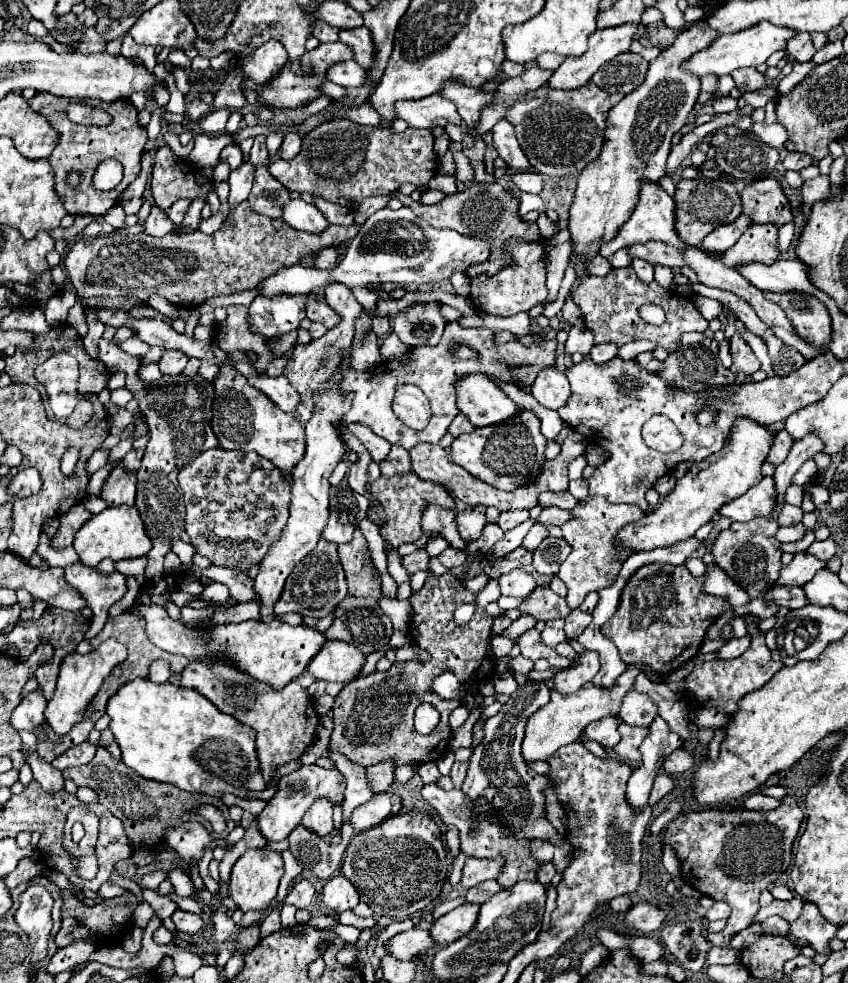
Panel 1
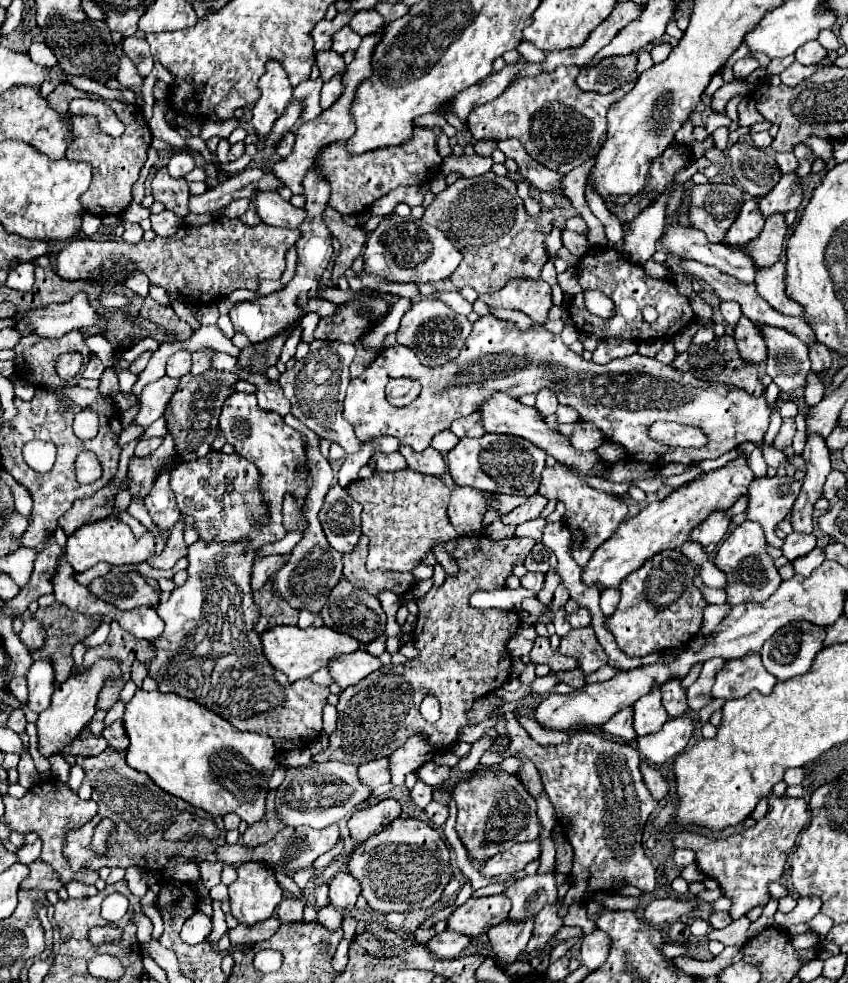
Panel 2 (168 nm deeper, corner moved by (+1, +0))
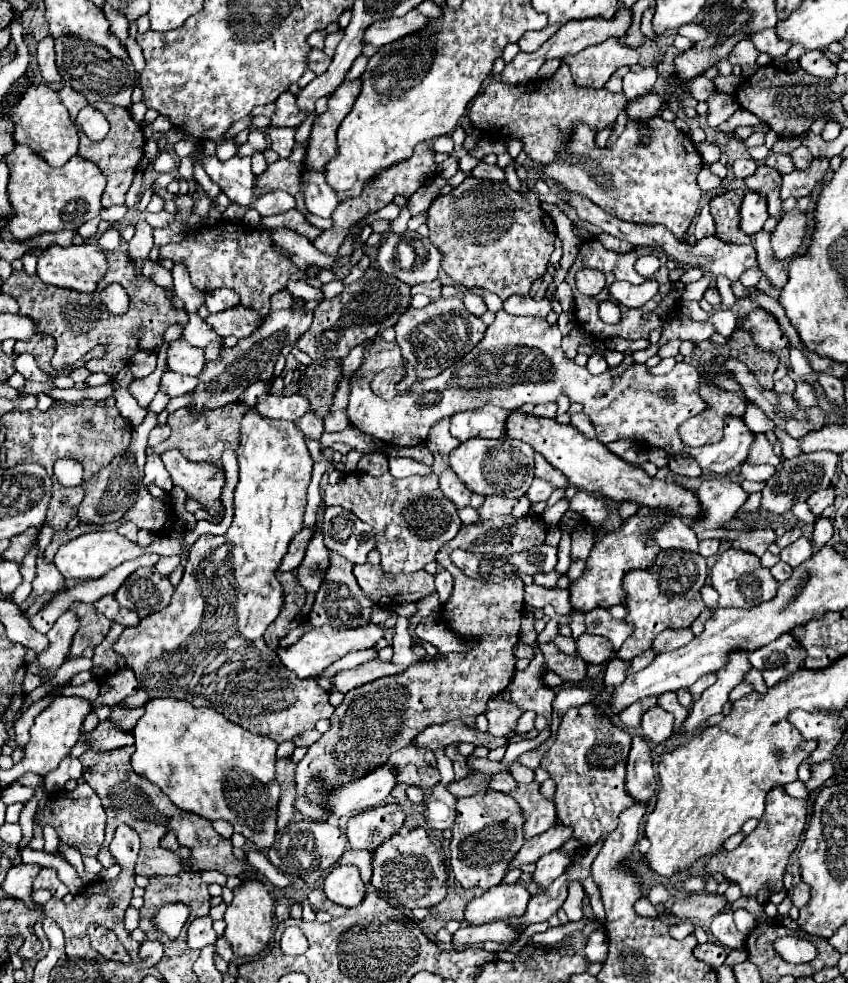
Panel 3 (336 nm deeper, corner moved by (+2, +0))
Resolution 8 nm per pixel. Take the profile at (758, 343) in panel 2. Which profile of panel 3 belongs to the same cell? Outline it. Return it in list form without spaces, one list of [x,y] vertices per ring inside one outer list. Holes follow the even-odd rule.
[[[763,309],[751,311],[745,317],[741,329],[749,331],[755,345],[759,345],[759,349],[763,349],[763,351],[777,353],[777,351],[781,351],[781,349],[785,349],[789,345],[789,341],[783,335],[783,331],[781,331],[779,323],[775,321],[775,317],[771,313],[767,313],[767,311],[763,311]]]

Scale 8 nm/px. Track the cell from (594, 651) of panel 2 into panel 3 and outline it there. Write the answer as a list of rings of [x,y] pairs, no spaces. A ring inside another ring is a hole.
[[[583,633],[579,639],[575,639],[575,649],[577,649],[577,655],[591,665],[603,665],[613,657],[611,641],[599,635]]]

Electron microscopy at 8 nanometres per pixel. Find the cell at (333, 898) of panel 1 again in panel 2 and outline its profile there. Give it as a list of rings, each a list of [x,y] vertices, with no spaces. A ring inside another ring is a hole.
[[[340,871],[330,881],[330,903],[340,911],[352,911],[360,895],[360,883],[348,873]]]

